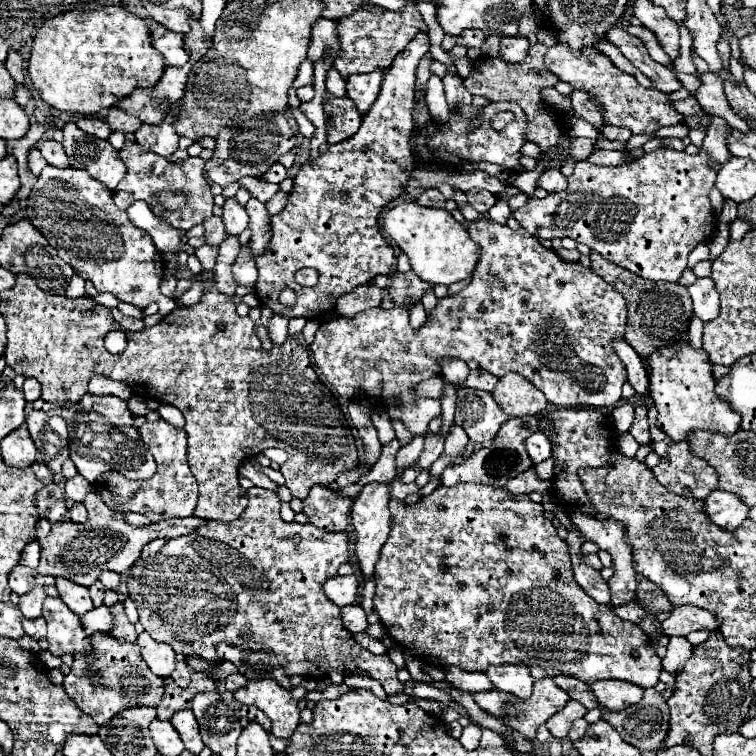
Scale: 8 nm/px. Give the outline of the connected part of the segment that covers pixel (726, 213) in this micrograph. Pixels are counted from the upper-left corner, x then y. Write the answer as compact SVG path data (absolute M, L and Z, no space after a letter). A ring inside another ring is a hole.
M726 200L722 212L718 218L719 222L730 224L738 217L738 204L732 200Z

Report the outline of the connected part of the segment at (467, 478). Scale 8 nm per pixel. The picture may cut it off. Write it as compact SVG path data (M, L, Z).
M534 416L510 418L508 422L502 424L500 432L488 446L474 450L474 454L464 458L458 466L446 468L442 474L442 484L454 486L458 482L488 482L498 488L504 488L510 478L526 472L532 466L532 460L528 458L528 452L526 452L526 438L536 430L538 430L538 420Z

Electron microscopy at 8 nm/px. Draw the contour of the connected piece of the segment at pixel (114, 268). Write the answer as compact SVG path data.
M46 166L26 198L26 216L56 248L58 256L76 272L86 274L98 292L110 292L120 302L138 308L156 302L162 316L176 308L176 304L158 290L158 282L164 276L164 262L150 234L136 228L126 212L114 204L112 192L86 174L86 170Z

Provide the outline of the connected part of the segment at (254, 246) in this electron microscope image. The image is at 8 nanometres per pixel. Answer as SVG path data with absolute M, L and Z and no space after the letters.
M250 200L246 204L246 212L250 216L250 250L252 256L262 256L262 252L266 252L272 230L270 230L270 214L266 210L266 206L258 200Z

